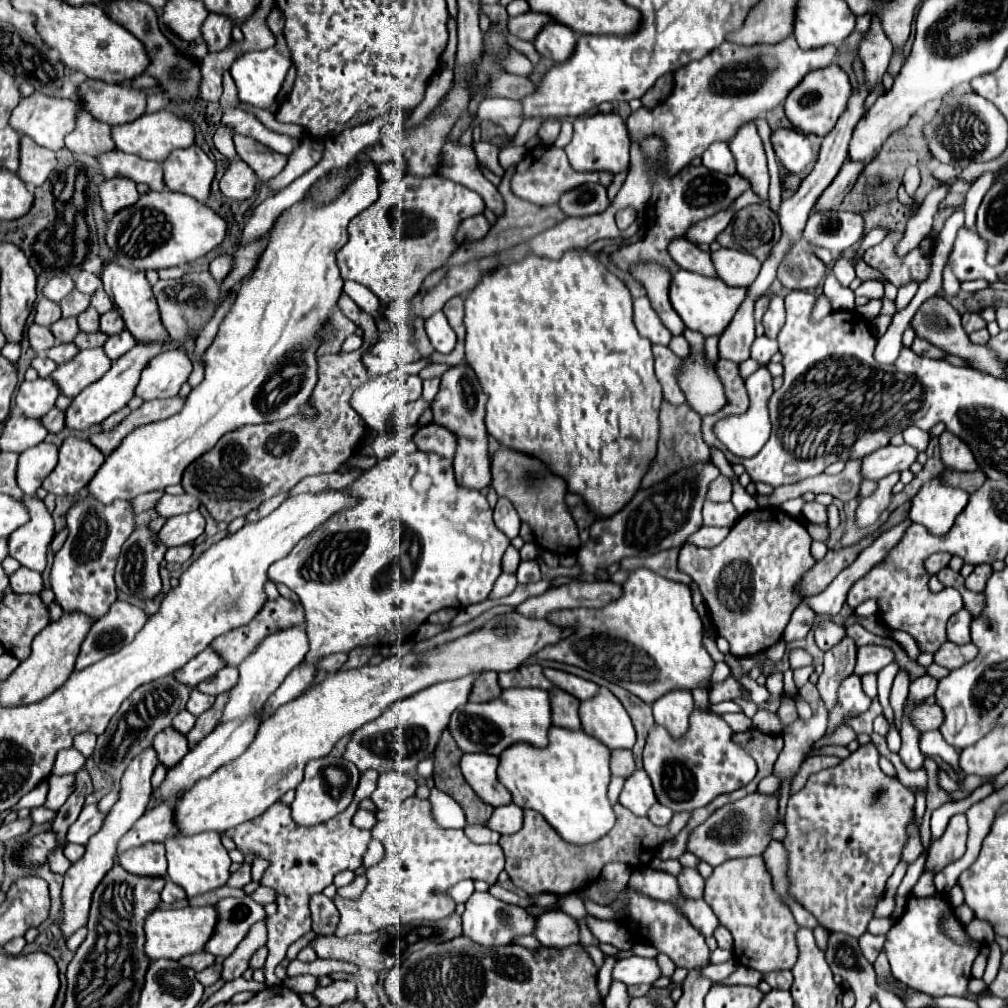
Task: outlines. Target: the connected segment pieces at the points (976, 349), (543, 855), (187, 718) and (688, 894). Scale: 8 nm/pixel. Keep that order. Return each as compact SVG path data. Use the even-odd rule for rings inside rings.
M934 295L934 297L930 297L928 301L924 301L924 303L920 305L920 309L916 311L916 315L912 317L910 325L912 325L912 329L916 331L918 337L922 337L922 339L926 339L926 341L930 341L930 343L934 343L934 345L938 345L938 347L944 349L944 351L950 351L952 355L960 355L960 357L970 359L972 367L976 367L976 369L980 369L980 371L986 371L986 373L990 373L990 375L994 375L994 377L1002 377L1002 379L1004 379L1004 365L1002 365L998 359L994 359L994 357L996 357L994 351L990 351L988 347L970 343L968 335L964 333L964 329L962 329L962 325L960 325L960 313L958 313L944 297Z
M620 803L614 805L616 811L616 825L614 829L604 835L602 839L590 845L570 845L558 837L558 833L532 809L524 809L524 825L514 835L502 835L500 847L506 855L506 867L510 881L524 889L528 895L532 893L554 893L566 895L572 891L582 891L590 883L594 883L602 871L602 867L610 861L624 861L630 867L646 867L650 859L658 853L658 847L666 841L676 837L690 821L690 811L674 813L672 821L666 827L654 827L648 819L636 817Z
M180 711L176 717L174 717L174 729L176 731L180 731L180 733L188 733L192 727L194 727L194 723L196 723L196 717L194 715L190 715L188 711Z
M682 867L682 871L676 875L680 885L680 895L686 899L700 899L704 893L704 879L696 869Z

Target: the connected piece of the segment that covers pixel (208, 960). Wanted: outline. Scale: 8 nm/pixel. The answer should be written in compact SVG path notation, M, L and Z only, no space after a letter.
M200 951L200 953L194 953L194 955L182 957L180 963L186 965L186 967L194 967L196 971L202 971L202 969L206 969L206 967L210 967L214 963L214 955L206 953L206 951Z

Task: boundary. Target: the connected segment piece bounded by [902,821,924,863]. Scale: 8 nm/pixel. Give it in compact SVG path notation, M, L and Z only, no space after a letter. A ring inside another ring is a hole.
M912 821L910 827L908 827L908 835L910 835L910 839L908 839L908 845L906 845L904 853L902 853L902 859L908 861L908 863L912 863L920 853L924 853L922 843L920 843L920 835L918 835L918 829L916 829L914 821Z

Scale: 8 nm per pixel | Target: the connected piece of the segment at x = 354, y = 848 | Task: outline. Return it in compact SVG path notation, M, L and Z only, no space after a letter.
M364 771L360 775L360 785L354 793L350 807L346 807L342 815L336 815L334 819L328 819L326 823L320 823L314 827L302 827L294 823L294 819L290 817L290 807L278 801L256 819L246 821L222 833L222 837L230 837L244 855L254 855L256 859L266 859L270 863L260 879L260 885L266 885L278 891L278 911L274 917L268 917L268 943L266 943L268 959L264 965L266 985L282 983L274 975L276 965L286 957L286 949L294 941L310 933L310 923L312 923L310 909L308 909L310 895L320 893L324 887L328 887L336 873L346 869L356 871L362 865L362 855L366 853L372 837L370 837L370 831L362 831L354 827L350 819L358 809L358 803L372 795L376 783L378 783L378 771Z

